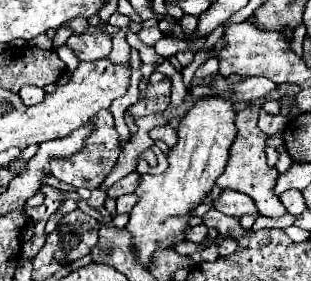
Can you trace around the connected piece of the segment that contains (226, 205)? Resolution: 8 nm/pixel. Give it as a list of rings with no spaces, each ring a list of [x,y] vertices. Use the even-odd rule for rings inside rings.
[[[222,190],[220,196],[216,200],[212,200],[212,208],[224,212],[224,214],[230,214],[230,216],[244,216],[244,214],[256,214],[258,216],[258,210],[256,210],[256,204],[250,196],[244,196],[242,192],[236,192],[236,190]]]

